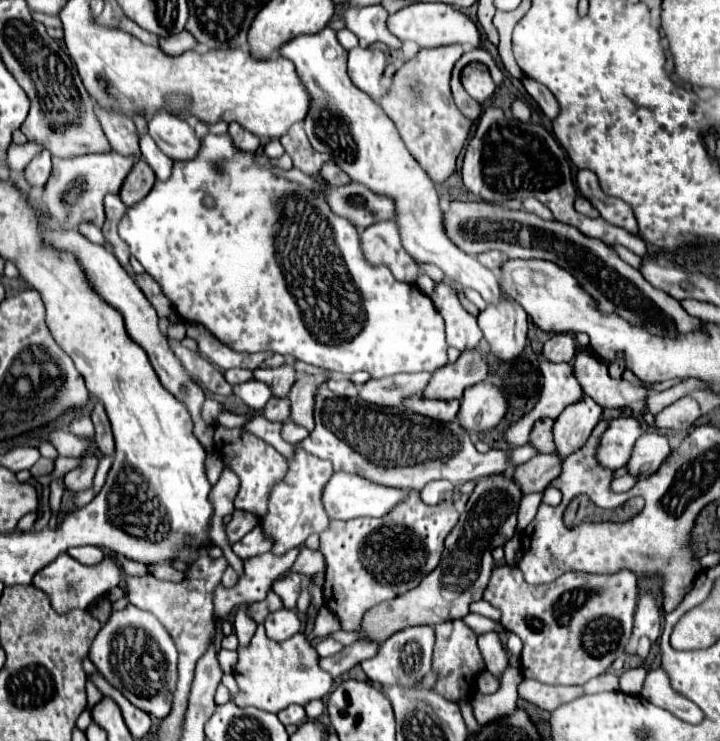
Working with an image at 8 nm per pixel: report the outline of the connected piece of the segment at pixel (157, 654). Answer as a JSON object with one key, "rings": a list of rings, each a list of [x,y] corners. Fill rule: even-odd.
{"rings":[[[126,605],[122,611],[114,611],[98,631],[88,657],[104,675],[104,679],[120,693],[124,693],[128,701],[132,701],[132,705],[158,719],[164,719],[168,715],[168,711],[172,709],[172,691],[176,689],[178,651],[168,631],[164,631],[162,623],[152,613],[142,611],[134,605]],[[124,629],[136,631],[136,635],[128,643],[124,643]]]}

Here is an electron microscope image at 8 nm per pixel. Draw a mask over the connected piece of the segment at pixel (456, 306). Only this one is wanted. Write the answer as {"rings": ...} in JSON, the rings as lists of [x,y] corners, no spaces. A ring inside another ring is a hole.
{"rings":[[[446,281],[436,283],[434,297],[432,297],[438,313],[444,317],[446,323],[446,339],[450,341],[450,347],[456,347],[458,351],[470,351],[478,347],[482,339],[482,331],[476,323],[476,317],[470,315],[450,285]]]}

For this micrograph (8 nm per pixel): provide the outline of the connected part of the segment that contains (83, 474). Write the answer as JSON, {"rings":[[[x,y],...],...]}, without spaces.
{"rings":[[[86,455],[84,457],[84,463],[72,471],[68,471],[64,475],[64,485],[68,491],[72,493],[78,493],[78,491],[84,491],[92,485],[92,479],[94,479],[94,473],[96,473],[96,467],[98,467],[98,457],[94,455]]]}

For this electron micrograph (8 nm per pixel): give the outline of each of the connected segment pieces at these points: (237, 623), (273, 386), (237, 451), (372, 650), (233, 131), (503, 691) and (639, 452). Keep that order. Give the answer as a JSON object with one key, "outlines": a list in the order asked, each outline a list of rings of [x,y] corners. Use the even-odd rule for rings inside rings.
{"outlines":[[[[246,605],[240,607],[240,609],[236,611],[236,619],[234,619],[234,631],[236,631],[236,635],[238,635],[240,645],[248,645],[248,641],[252,639],[256,627],[258,627],[258,625],[246,615]]],[[[286,363],[276,369],[258,367],[258,369],[254,369],[254,379],[266,383],[272,391],[272,397],[286,399],[290,387],[292,387],[292,381],[296,381],[296,371],[294,371],[292,363]]],[[[216,427],[214,441],[216,441],[216,447],[220,449],[220,453],[228,459],[230,469],[240,477],[240,491],[234,499],[234,507],[242,509],[242,511],[250,511],[258,517],[264,517],[264,513],[268,511],[268,495],[270,495],[272,487],[278,481],[282,481],[284,475],[288,473],[286,457],[280,455],[272,445],[266,445],[258,437],[246,433],[244,429],[226,431],[222,427]],[[230,443],[234,443],[234,445],[230,445]]],[[[356,641],[352,645],[346,645],[340,653],[320,659],[320,667],[332,675],[332,679],[340,679],[340,675],[344,675],[346,671],[350,671],[354,665],[358,665],[364,659],[370,659],[372,655],[376,655],[378,643],[372,641]]],[[[230,123],[228,135],[232,137],[234,147],[244,151],[244,153],[256,153],[256,149],[260,147],[260,139],[256,135],[252,135],[250,131],[242,129],[238,123]]],[[[508,669],[502,673],[502,687],[494,695],[474,695],[472,699],[472,711],[476,721],[482,723],[492,723],[500,719],[502,715],[506,717],[516,709],[518,693],[516,687],[522,681],[522,675],[518,669]]],[[[646,431],[632,449],[632,455],[626,463],[628,475],[634,477],[650,477],[652,473],[658,471],[662,461],[670,455],[670,445],[664,435],[658,431]]]]}

